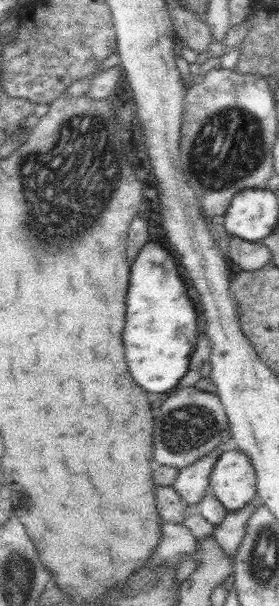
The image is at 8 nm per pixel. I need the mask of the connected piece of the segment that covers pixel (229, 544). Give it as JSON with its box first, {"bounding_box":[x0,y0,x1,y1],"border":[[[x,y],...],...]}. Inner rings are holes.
{"bounding_box":[214,499,260,559],"border":[[[255,499],[240,510],[228,510],[225,519],[214,530],[214,538],[220,548],[232,559],[246,537],[247,522],[260,502]]]}

